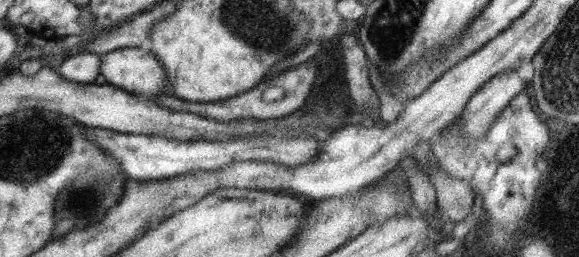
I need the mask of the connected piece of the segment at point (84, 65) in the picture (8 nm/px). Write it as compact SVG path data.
M72 52L61 63L58 73L68 81L87 84L99 74L100 62L101 56L96 53Z

